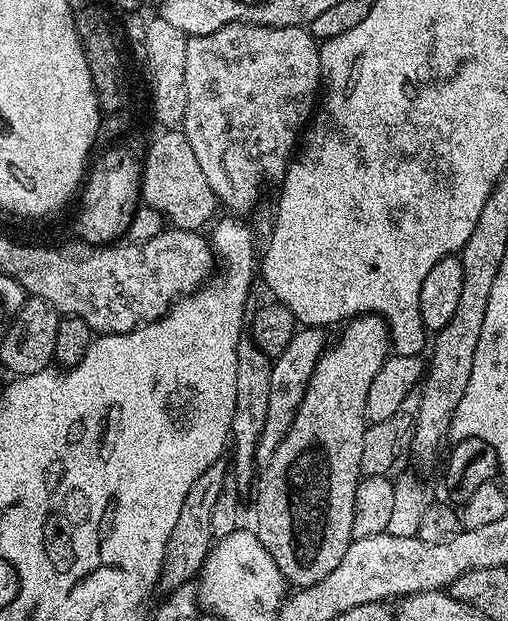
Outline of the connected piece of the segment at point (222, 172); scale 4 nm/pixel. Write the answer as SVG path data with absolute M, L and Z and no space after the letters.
M233 21L210 35L187 37L187 54L184 66L184 92L188 94L188 103L184 107L184 115L180 126L185 133L192 152L196 154L196 163L200 163L200 171L204 171L204 179L208 179L208 187L212 187L217 204L222 205L227 214L246 215L258 205L262 197L262 181L281 179L286 173L286 167L295 152L303 132L302 124L311 120L316 109L316 98L320 93L322 83L322 68L320 67L319 42L310 34L309 28L293 25L292 27L268 27L253 25L251 21Z

